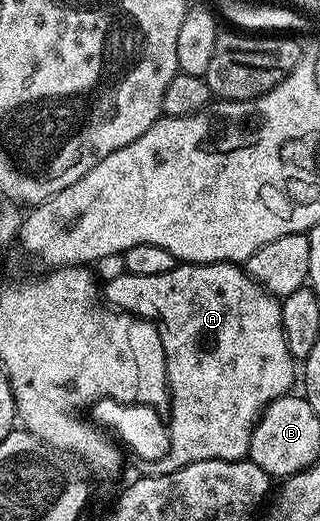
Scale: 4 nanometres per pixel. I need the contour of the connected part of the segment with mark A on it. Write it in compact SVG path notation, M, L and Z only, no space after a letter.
M179 262L168 273L159 273L156 277L136 277L135 275L122 274L114 280L104 283L104 294L109 299L114 299L120 305L122 312L137 315L143 321L153 321L160 333L160 341L164 345L166 354L166 382L168 384L168 404L170 403L170 417L168 415L168 428L170 432L171 449L162 459L149 464L148 471L152 475L167 475L176 469L184 469L196 461L212 461L223 459L244 459L250 454L250 438L254 426L262 418L262 412L270 403L276 401L281 395L287 394L294 383L294 366L296 360L290 354L288 341L284 337L282 328L282 305L275 296L271 295L265 287L253 279L241 266L233 263L184 263Z

